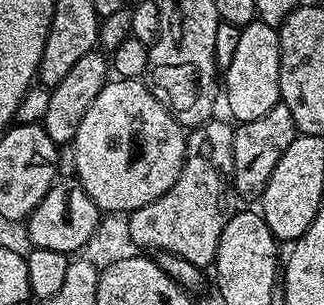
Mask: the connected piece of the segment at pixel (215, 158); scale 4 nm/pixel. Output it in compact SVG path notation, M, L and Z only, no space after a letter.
M212 118L190 133L183 169L171 189L149 202L149 206L130 213L129 233L136 249L180 256L202 269L214 265L221 230L225 230L227 219L233 214L231 196L235 179L235 128L226 119L219 119Z

